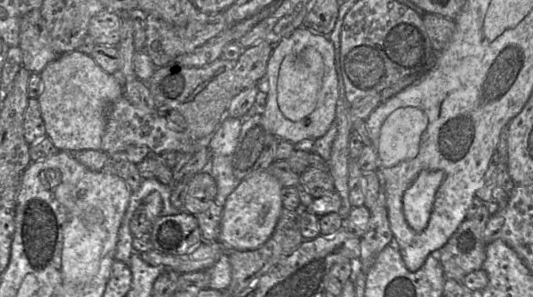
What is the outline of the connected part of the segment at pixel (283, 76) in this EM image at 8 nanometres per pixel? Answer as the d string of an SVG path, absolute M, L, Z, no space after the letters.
M301 26L274 45L265 77L258 83L267 94L262 116L278 137L297 144L324 136L336 119L339 98L334 45L328 38Z

